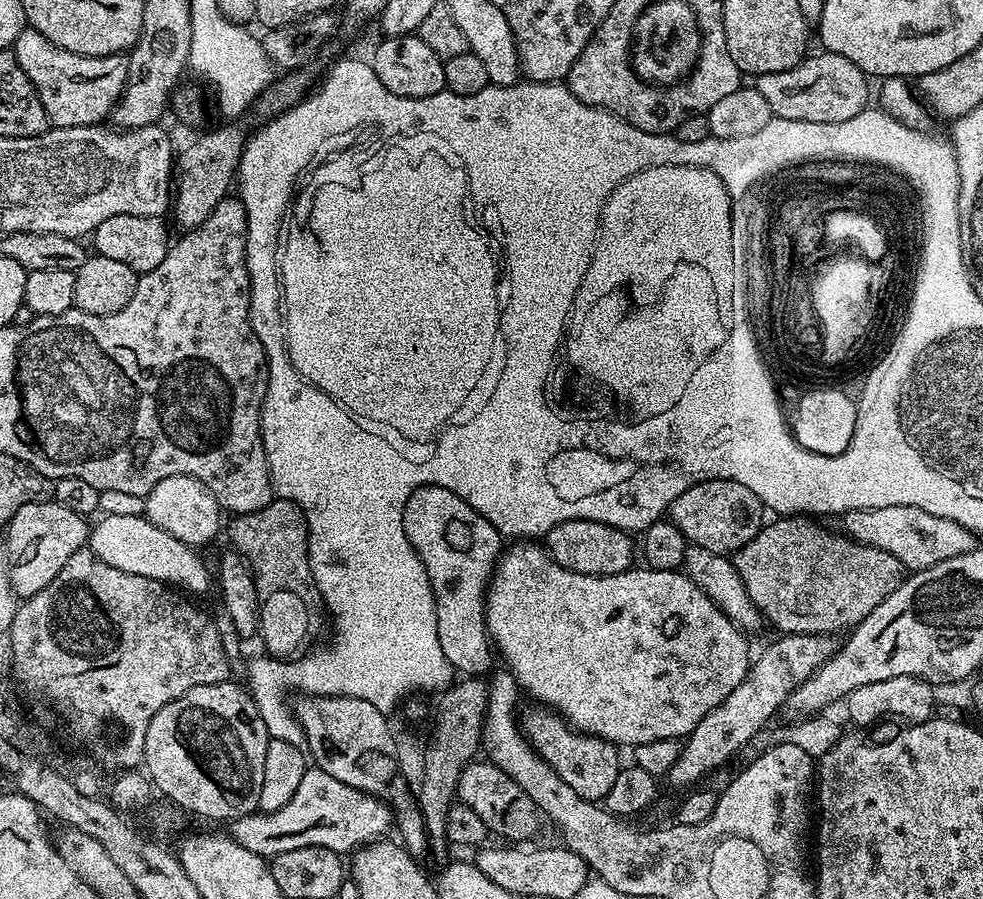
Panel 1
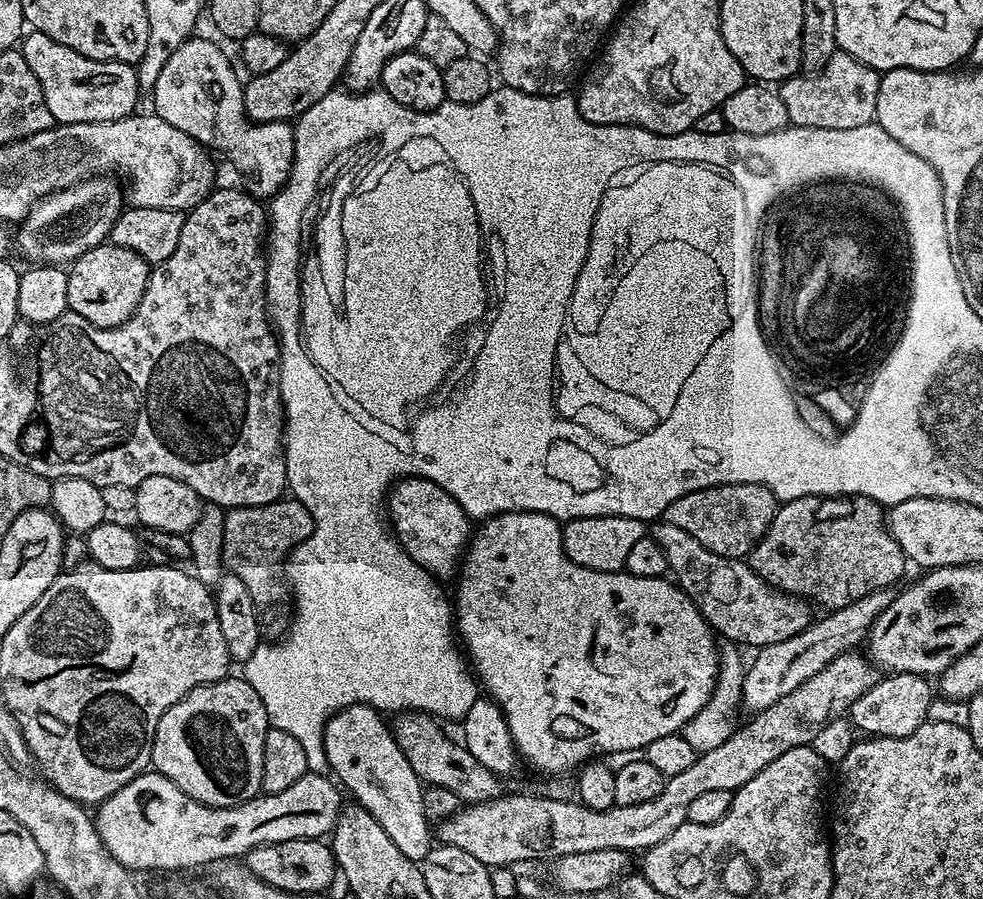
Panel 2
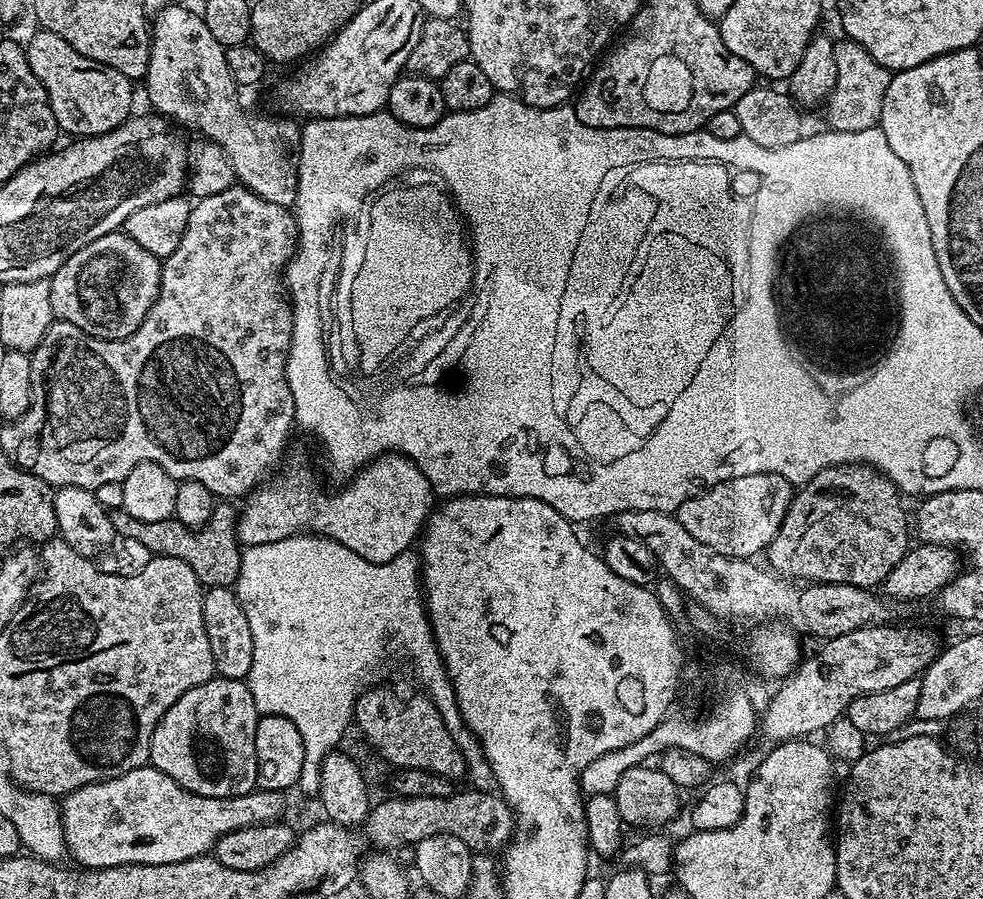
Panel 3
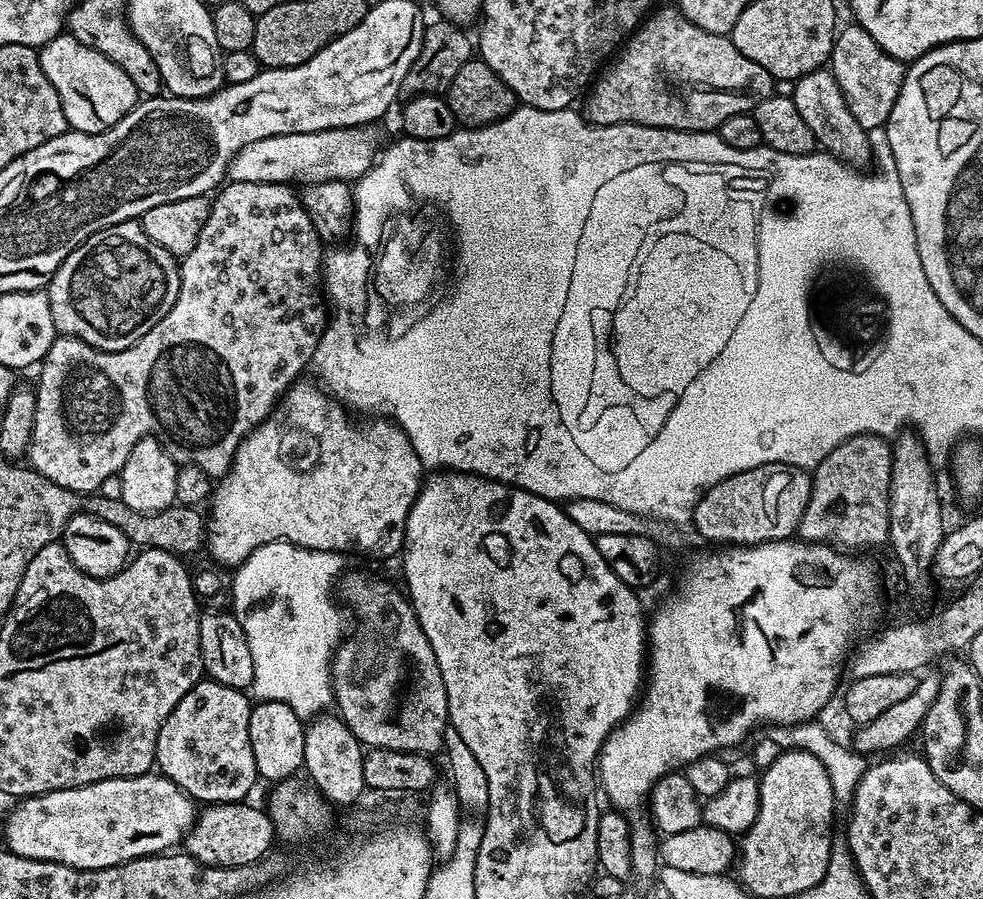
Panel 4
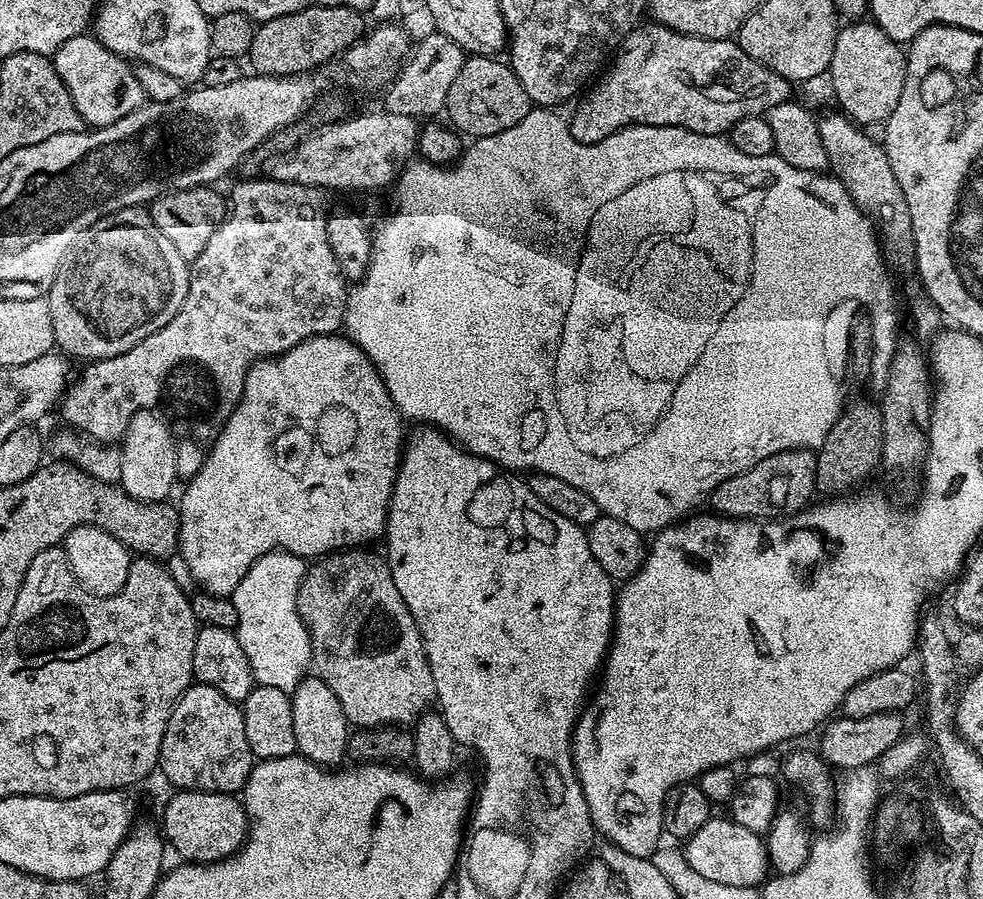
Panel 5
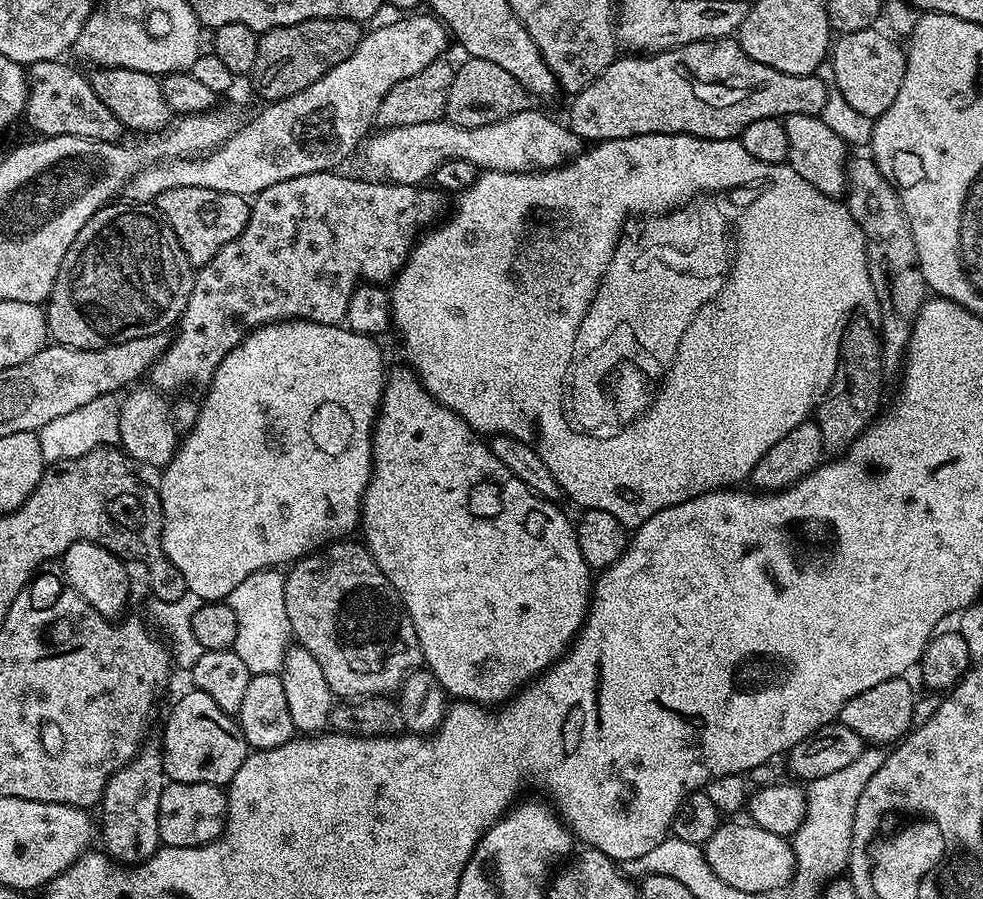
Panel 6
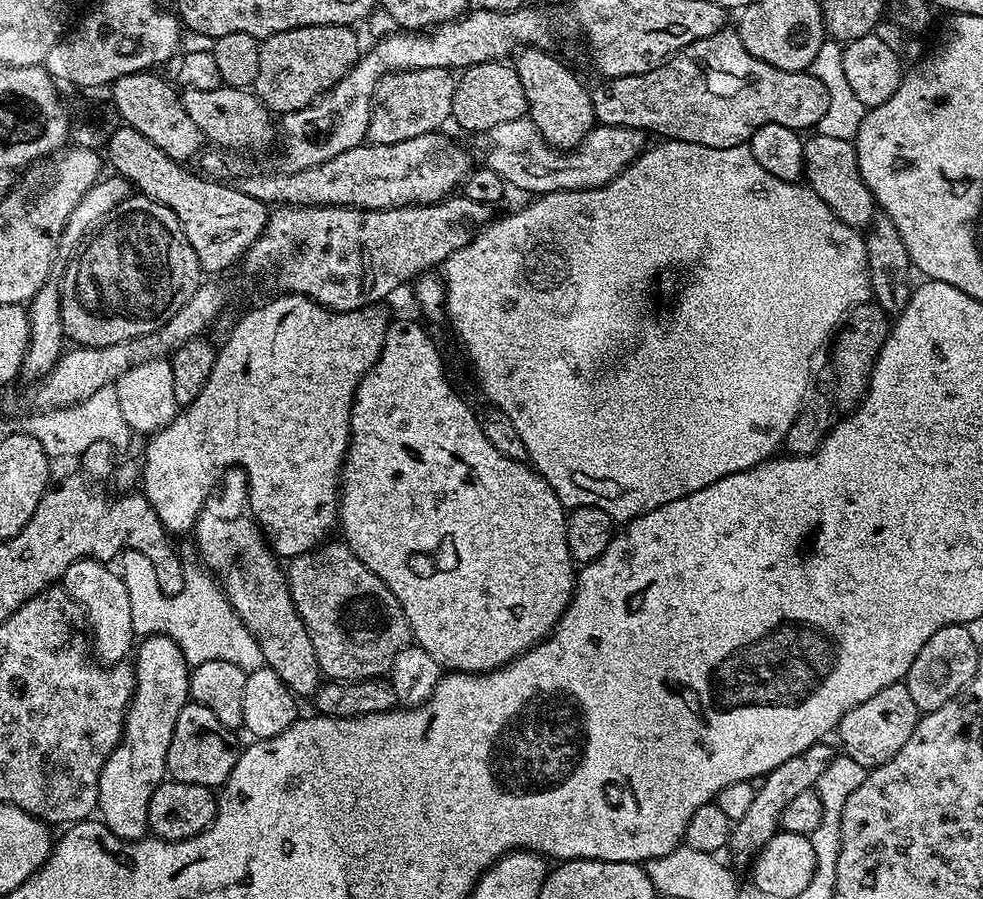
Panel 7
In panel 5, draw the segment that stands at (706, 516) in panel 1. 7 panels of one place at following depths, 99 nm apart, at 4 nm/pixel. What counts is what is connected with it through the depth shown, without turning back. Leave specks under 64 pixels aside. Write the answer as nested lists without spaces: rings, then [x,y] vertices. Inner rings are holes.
[[[791,448],[782,450],[782,454],[770,454],[770,458],[762,458],[750,470],[746,470],[737,476],[726,478],[717,486],[711,494],[711,511],[718,516],[732,516],[736,520],[767,520],[769,518],[783,518],[793,516],[795,512],[800,512],[809,504],[813,503],[817,495],[816,486],[816,452],[810,448]]]

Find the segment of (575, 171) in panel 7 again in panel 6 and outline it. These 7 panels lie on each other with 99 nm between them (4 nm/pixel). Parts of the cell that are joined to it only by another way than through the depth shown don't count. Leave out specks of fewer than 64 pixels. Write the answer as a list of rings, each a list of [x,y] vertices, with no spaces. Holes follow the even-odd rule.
[[[525,110],[506,118],[502,122],[494,122],[490,126],[467,128],[451,124],[447,118],[434,122],[418,122],[418,126],[394,126],[373,131],[363,141],[364,168],[369,177],[380,182],[393,184],[423,185],[427,178],[435,177],[438,166],[447,160],[461,160],[476,165],[477,169],[491,172],[542,172],[549,168],[559,168],[569,160],[580,155],[582,141],[572,133],[571,128],[551,120],[544,112]]]

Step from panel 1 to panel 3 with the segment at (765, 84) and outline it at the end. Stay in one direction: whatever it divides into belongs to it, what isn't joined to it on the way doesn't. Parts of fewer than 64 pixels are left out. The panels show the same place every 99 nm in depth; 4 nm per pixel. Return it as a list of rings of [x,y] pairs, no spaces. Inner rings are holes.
[[[847,38],[835,41],[834,62],[838,62],[838,82],[823,105],[822,113],[828,119],[827,127],[833,132],[857,132],[870,130],[880,123],[882,98],[886,98],[886,86],[890,86],[893,73],[883,68],[858,42]]]

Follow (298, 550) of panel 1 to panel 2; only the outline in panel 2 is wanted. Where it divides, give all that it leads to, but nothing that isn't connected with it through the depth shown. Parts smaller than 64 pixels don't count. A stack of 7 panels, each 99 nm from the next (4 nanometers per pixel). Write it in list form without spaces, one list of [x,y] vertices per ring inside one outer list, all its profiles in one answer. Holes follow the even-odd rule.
[[[281,498],[262,506],[229,508],[224,513],[223,567],[246,582],[246,590],[250,590],[250,598],[257,609],[272,608],[289,599],[284,563],[289,552],[310,538],[311,533],[312,516],[295,498]]]

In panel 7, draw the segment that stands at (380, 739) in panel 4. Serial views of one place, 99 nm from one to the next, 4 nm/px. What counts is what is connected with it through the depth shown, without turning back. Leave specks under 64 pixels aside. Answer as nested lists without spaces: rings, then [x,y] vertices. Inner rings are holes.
[[[325,542],[306,554],[291,557],[286,564],[288,589],[297,614],[302,618],[314,642],[314,654],[318,654],[318,666],[328,680],[369,680],[375,676],[387,677],[398,650],[409,647],[412,631],[406,618],[406,610],[394,598],[390,586],[374,574],[348,549],[343,542]]]

